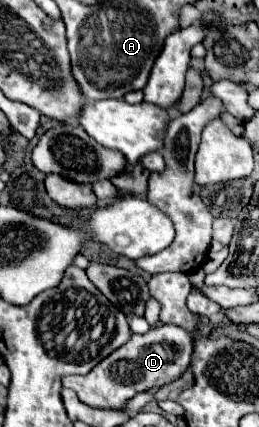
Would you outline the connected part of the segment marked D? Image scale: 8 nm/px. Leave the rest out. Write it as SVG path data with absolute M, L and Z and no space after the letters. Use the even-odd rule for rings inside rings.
M158 325L144 335L132 335L122 347L110 353L110 357L102 359L90 373L64 377L62 385L74 389L80 401L84 401L90 407L120 409L136 393L176 381L188 369L190 353L192 353L192 337L184 329L176 325Z

